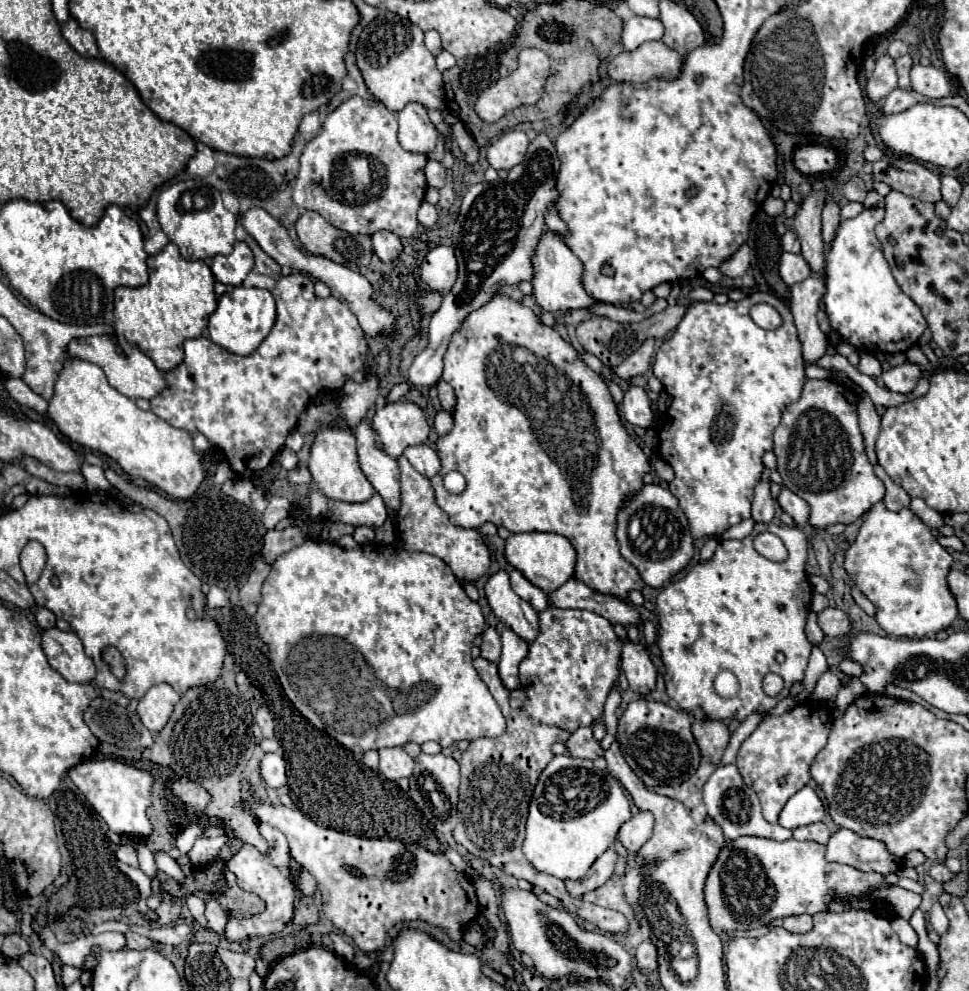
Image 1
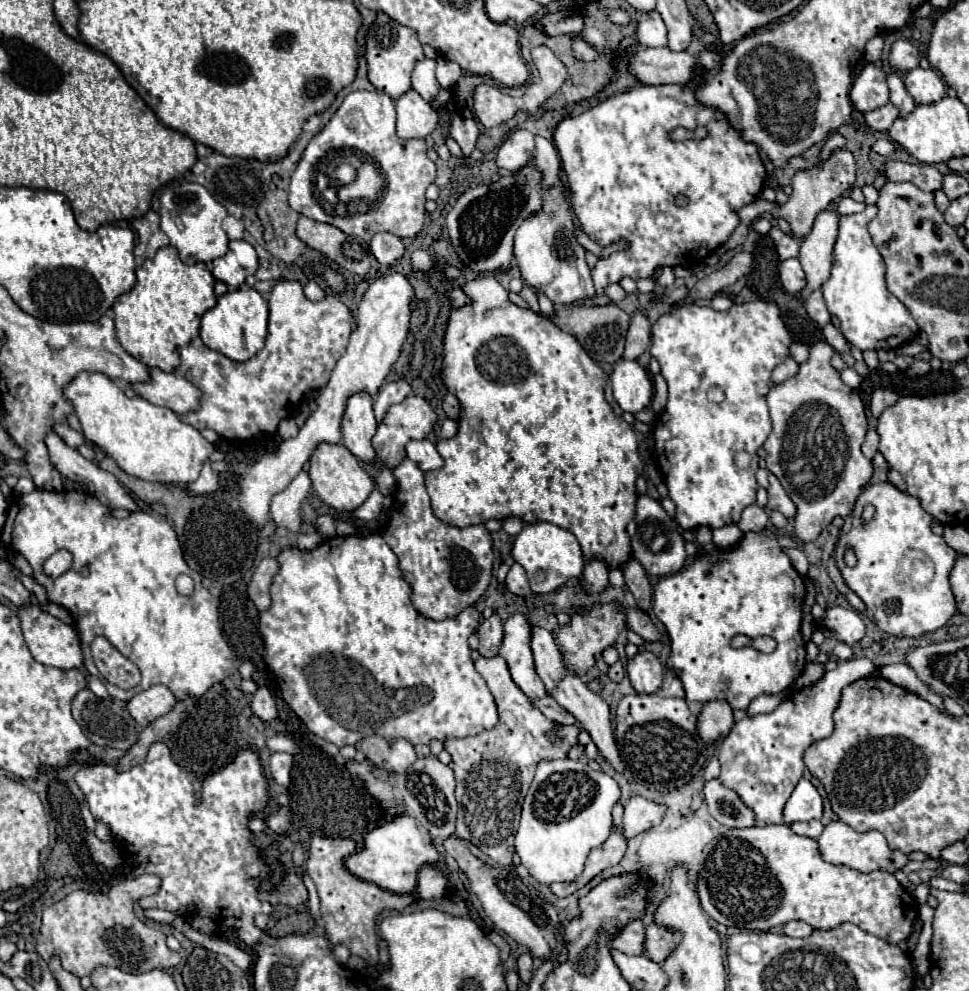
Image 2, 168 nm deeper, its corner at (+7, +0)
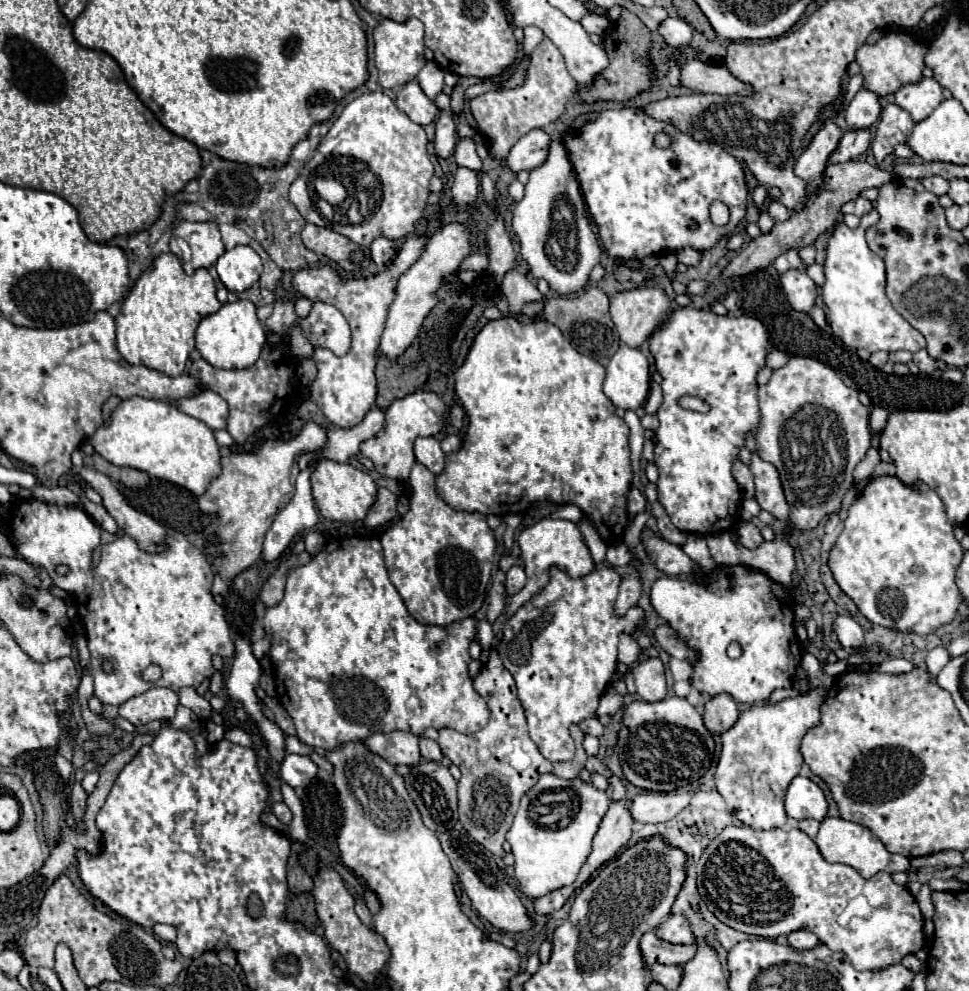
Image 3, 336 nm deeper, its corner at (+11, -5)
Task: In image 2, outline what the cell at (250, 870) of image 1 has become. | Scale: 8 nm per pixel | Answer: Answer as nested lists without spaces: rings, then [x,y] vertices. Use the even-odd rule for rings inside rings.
[[[280,807],[276,813],[272,813],[272,815],[268,817],[266,825],[268,825],[274,833],[284,833],[284,831],[288,829],[288,825],[290,825],[290,817],[288,817],[286,809]]]

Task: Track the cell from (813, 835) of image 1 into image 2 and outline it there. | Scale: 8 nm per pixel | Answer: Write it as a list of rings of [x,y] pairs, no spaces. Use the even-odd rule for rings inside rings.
[[[812,819],[812,821],[802,821],[802,823],[792,823],[790,825],[794,829],[794,833],[798,835],[806,835],[806,837],[812,837],[812,839],[818,839],[824,825],[818,821],[818,819]]]

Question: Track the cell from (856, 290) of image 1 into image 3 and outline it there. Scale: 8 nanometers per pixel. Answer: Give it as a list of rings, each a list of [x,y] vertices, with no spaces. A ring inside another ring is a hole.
[[[870,210],[860,218],[858,228],[848,228],[844,222],[838,222],[830,236],[826,248],[826,262],[824,262],[826,282],[822,288],[822,298],[828,310],[830,328],[852,350],[864,348],[868,352],[878,352],[878,350],[918,352],[926,346],[926,340],[894,310],[892,302],[884,294],[886,286],[884,262],[868,248],[864,240],[866,228],[870,228],[876,222],[878,222],[878,212]]]

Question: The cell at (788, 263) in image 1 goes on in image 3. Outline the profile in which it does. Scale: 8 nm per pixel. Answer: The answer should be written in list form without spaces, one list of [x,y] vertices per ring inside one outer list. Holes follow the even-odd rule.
[[[788,270],[780,276],[780,284],[794,310],[808,312],[814,306],[816,284],[806,274],[806,270]]]

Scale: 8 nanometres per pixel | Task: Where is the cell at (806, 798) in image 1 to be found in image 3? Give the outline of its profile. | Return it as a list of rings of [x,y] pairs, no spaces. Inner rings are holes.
[[[796,776],[790,782],[790,788],[786,792],[786,814],[788,814],[788,818],[824,820],[826,810],[828,810],[828,802],[824,798],[824,792],[812,780]]]

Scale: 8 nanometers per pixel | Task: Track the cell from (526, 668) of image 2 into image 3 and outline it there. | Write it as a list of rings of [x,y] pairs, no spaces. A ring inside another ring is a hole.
[[[598,566],[594,572],[582,578],[570,578],[558,568],[550,570],[550,584],[530,602],[520,606],[514,616],[504,624],[504,638],[498,644],[498,656],[518,686],[518,698],[524,706],[530,738],[538,744],[544,758],[550,762],[562,762],[574,758],[574,742],[570,738],[570,724],[592,718],[598,700],[610,684],[616,670],[616,648],[620,634],[632,634],[642,624],[642,608],[632,606],[620,620],[614,616],[614,600],[618,594],[620,576],[610,566]]]

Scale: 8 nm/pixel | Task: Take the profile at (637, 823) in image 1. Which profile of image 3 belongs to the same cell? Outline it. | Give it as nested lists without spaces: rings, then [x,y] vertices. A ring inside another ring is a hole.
[[[642,792],[630,804],[630,814],[640,824],[658,824],[672,820],[682,808],[690,804],[689,792]]]

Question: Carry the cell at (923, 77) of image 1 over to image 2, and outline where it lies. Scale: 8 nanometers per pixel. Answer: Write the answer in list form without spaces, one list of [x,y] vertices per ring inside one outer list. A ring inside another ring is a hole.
[[[916,67],[906,73],[906,91],[916,105],[932,105],[946,95],[946,85],[934,69]]]

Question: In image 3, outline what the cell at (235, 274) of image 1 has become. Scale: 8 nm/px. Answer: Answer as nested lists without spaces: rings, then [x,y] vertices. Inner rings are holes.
[[[234,246],[218,258],[216,272],[228,290],[242,292],[258,282],[262,260],[250,246]]]

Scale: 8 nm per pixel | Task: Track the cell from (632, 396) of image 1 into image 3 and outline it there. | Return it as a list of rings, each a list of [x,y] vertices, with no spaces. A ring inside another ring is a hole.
[[[620,346],[606,366],[604,394],[616,408],[636,410],[644,406],[650,392],[648,360],[638,348]]]

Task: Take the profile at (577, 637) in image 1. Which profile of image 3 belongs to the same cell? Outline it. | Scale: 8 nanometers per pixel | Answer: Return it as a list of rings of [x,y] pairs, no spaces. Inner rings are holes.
[[[634,572],[630,574],[626,580],[622,580],[620,590],[618,590],[618,598],[614,604],[614,614],[622,616],[626,614],[626,610],[630,610],[630,606],[634,606],[640,598],[642,592],[642,582],[640,582],[640,574]]]

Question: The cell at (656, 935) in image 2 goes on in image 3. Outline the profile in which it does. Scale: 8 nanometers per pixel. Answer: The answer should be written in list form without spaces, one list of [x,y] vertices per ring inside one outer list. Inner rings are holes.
[[[668,916],[656,930],[656,936],[670,944],[692,944],[692,928],[684,916]]]

